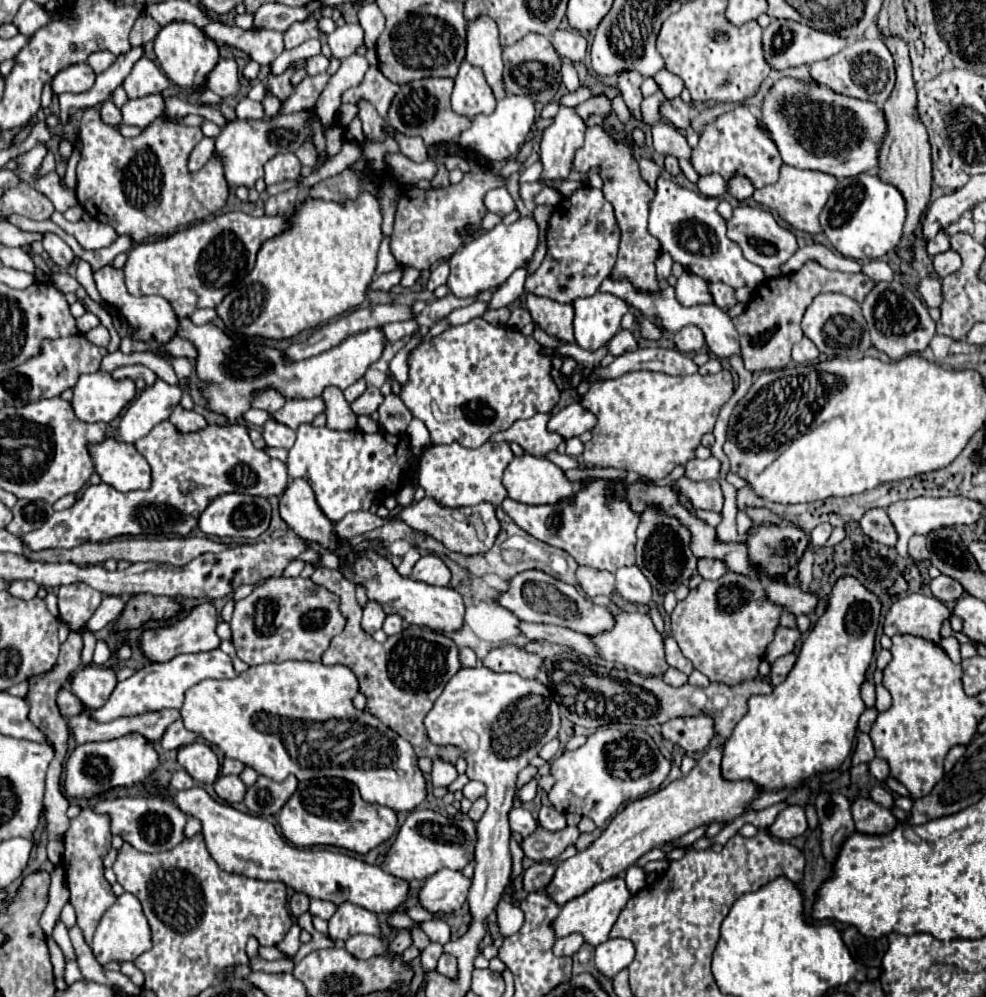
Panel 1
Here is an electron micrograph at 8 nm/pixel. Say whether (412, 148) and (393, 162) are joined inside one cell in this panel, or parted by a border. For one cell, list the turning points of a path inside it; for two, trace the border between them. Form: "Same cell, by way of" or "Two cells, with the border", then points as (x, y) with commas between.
Two cells, with the border (400, 152), (402, 153), (402, 155), (405, 155), (408, 159), (411, 159), (416, 163), (423, 163), (424, 161), (427, 161), (431, 156)

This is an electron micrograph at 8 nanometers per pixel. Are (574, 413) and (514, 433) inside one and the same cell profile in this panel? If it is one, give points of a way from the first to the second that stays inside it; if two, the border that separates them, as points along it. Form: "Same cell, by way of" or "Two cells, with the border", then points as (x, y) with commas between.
Two cells, with the border (551, 416), (547, 424), (547, 430), (550, 433), (561, 435), (565, 440)

